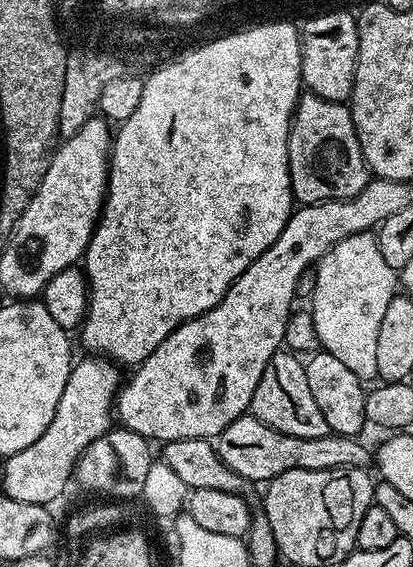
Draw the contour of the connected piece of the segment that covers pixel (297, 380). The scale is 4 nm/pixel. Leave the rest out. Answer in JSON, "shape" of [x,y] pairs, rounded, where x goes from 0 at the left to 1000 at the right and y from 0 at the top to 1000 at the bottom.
{"shape":[[[678,619],[661,626],[661,633],[651,633],[642,656],[632,661],[632,675],[622,675],[622,690],[613,690],[605,727],[632,739],[632,746],[690,767],[719,767],[729,774],[768,774],[801,762],[748,690],[736,638],[702,619]]]}

